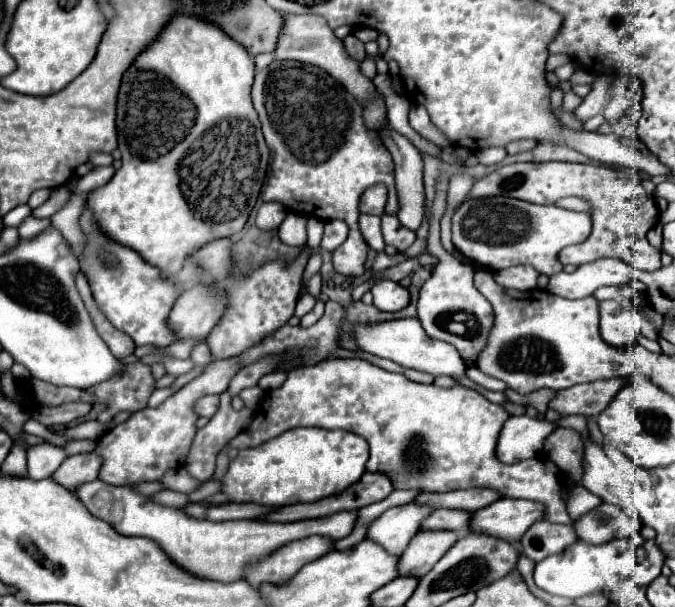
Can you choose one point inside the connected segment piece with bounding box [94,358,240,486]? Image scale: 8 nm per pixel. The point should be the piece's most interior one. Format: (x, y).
(141, 449)

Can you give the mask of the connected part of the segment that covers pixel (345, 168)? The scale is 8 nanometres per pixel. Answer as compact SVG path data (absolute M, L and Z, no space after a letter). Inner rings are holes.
M274 60L256 72L252 102L260 116L262 132L272 154L270 174L262 188L264 202L282 202L286 210L320 220L340 218L348 224L348 240L332 252L334 270L344 278L364 274L368 244L358 230L358 200L366 188L384 184L388 188L386 214L396 214L394 162L380 138L366 130L362 110L332 76L324 70L294 60ZM332 140L340 140L332 150Z

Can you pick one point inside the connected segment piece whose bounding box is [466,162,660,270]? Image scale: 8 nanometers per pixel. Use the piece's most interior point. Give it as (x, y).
(622, 213)

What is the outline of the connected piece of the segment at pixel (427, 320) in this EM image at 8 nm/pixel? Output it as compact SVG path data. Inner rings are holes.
M442 174L436 184L436 198L432 202L432 218L428 218L430 224L430 236L428 236L428 252L436 256L440 262L436 264L432 276L426 280L426 284L420 290L418 298L418 320L422 322L422 328L428 336L436 340L444 340L452 344L460 356L466 360L466 364L476 364L476 358L488 344L488 334L492 330L494 312L490 302L474 288L474 272L476 268L472 264L460 264L452 254L448 254L440 242L440 218L446 212L446 194L448 194L448 176ZM454 326L462 328L460 334L454 332Z

